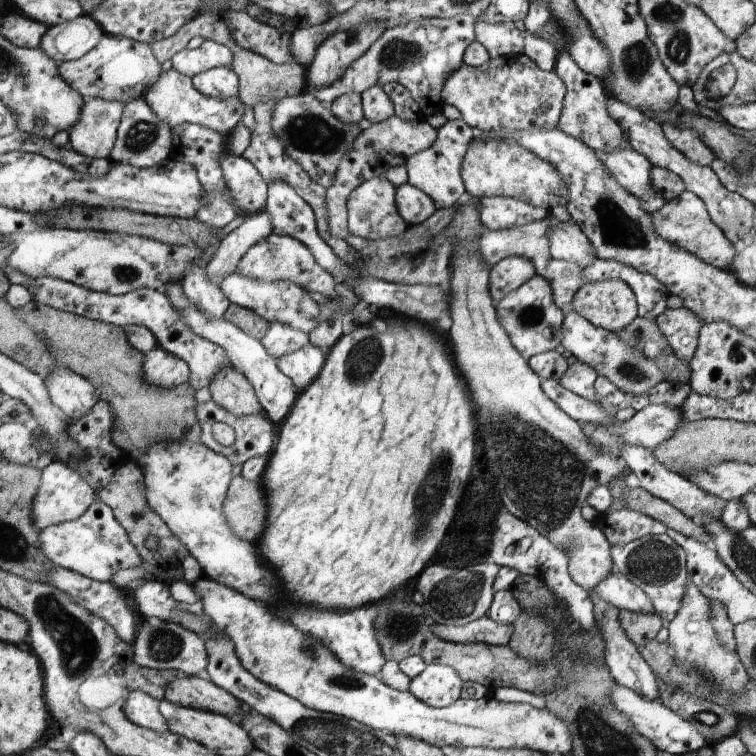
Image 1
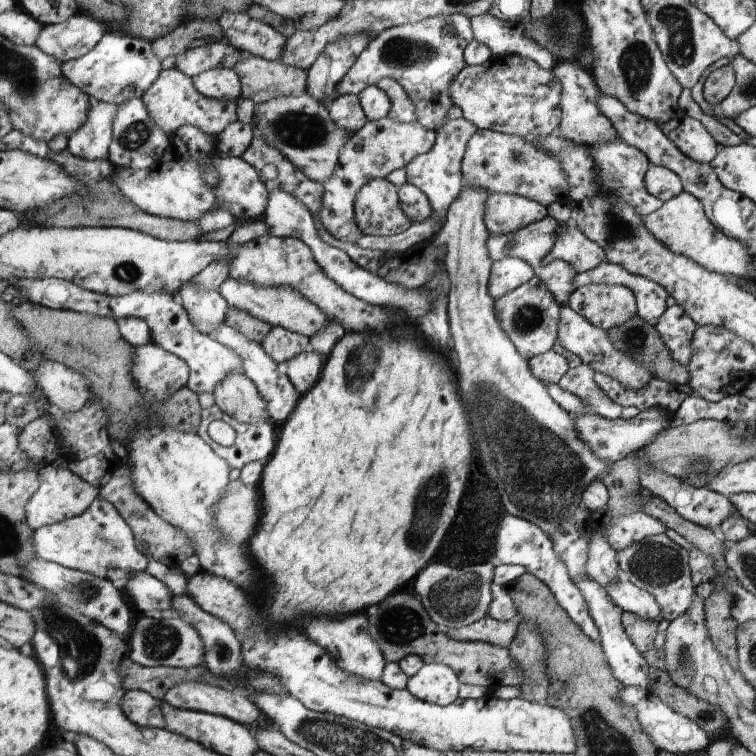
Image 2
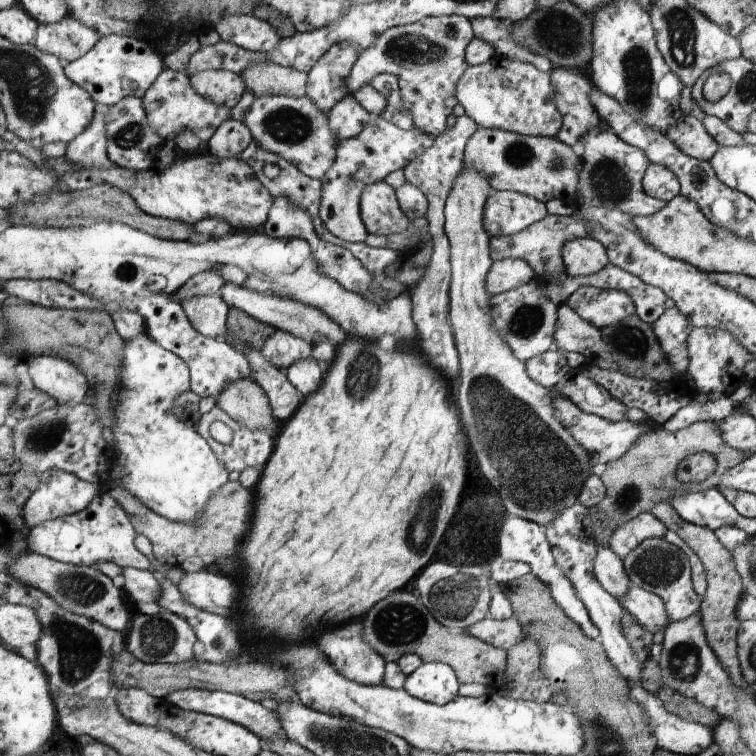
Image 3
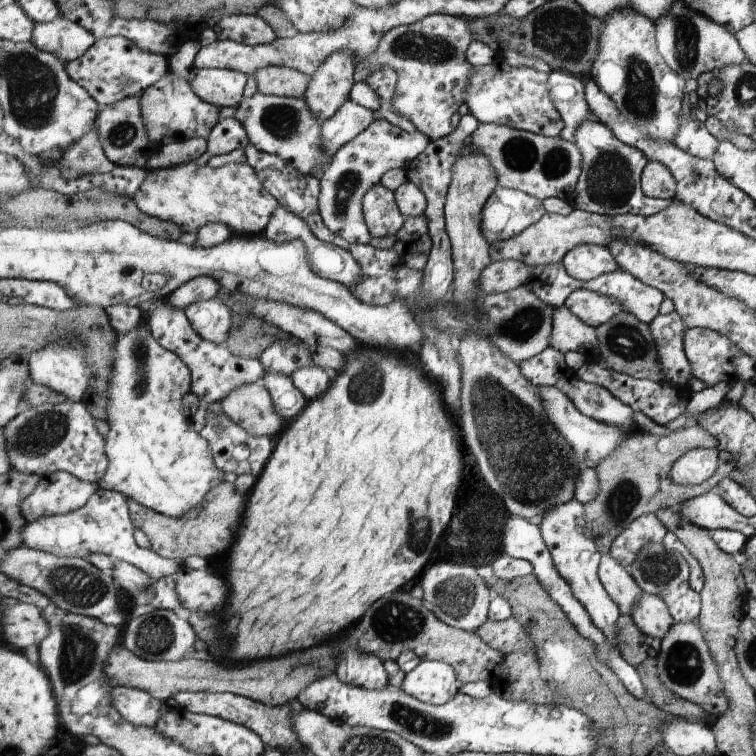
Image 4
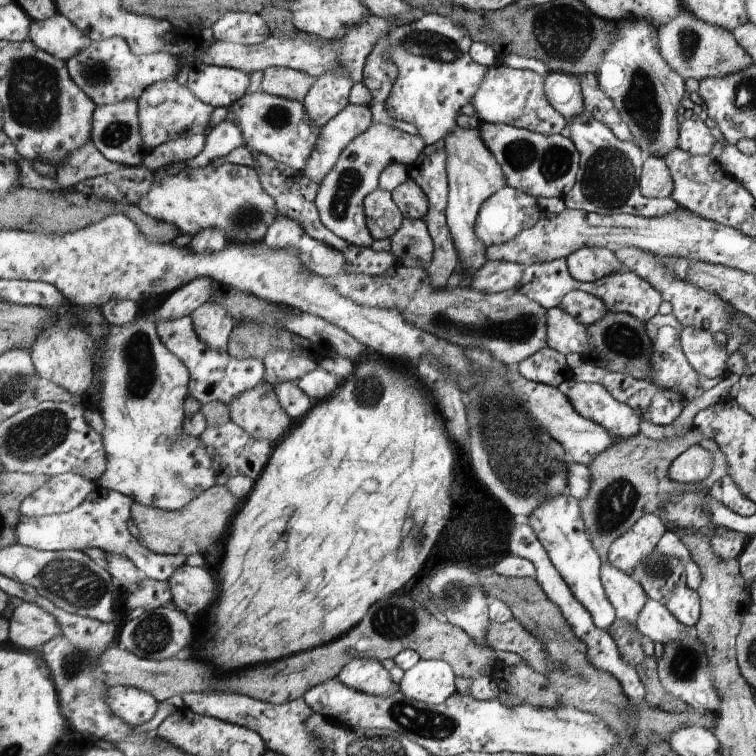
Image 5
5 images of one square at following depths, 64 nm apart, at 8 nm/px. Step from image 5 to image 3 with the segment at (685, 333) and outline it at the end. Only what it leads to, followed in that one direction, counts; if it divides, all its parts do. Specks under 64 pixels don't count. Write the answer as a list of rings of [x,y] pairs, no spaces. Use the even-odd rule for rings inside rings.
[[[695,327],[688,338],[690,358],[689,376],[695,380],[697,390],[709,393],[714,400],[729,397],[744,381],[742,367],[752,356],[728,333],[711,327]]]

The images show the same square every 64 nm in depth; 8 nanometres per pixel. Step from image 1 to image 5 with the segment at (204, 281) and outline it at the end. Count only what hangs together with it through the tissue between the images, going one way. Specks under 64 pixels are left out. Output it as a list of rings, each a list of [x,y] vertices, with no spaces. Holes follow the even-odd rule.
[[[207,302],[192,312],[191,318],[194,319],[195,330],[203,342],[213,350],[228,352],[235,323],[223,305]]]

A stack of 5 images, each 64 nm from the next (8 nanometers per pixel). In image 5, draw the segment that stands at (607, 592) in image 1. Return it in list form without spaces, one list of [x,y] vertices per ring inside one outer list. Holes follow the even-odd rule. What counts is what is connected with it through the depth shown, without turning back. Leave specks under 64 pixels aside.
[[[651,598],[640,612],[637,627],[645,638],[663,645],[677,640],[689,628],[667,608],[667,605]]]

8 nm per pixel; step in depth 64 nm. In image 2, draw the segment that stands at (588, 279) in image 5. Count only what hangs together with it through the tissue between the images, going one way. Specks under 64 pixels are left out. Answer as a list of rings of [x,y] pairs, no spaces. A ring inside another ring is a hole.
[[[579,228],[570,229],[559,236],[550,259],[568,262],[577,274],[593,270],[607,260],[606,250]]]

